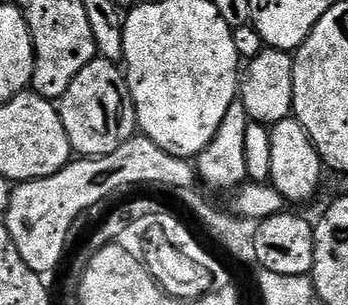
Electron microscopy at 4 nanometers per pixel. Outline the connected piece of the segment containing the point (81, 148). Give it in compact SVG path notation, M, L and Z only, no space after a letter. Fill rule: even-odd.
M100 57L91 60L79 77L67 85L67 93L57 103L57 112L67 129L74 152L81 157L115 153L138 130L136 107L128 89L126 72L116 63Z

